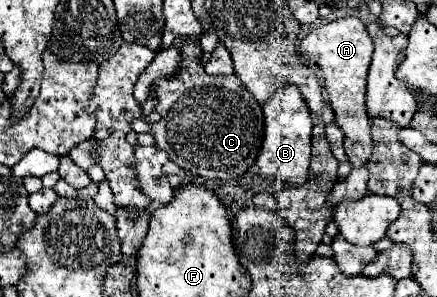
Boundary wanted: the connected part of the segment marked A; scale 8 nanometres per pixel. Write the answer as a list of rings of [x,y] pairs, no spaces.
[[[355,17],[331,21],[301,41],[301,53],[309,57],[309,65],[319,65],[321,83],[327,91],[329,105],[335,113],[335,125],[343,131],[343,147],[351,167],[363,167],[371,155],[373,141],[369,129],[369,115],[365,111],[365,83],[371,65],[373,43],[365,25]]]

